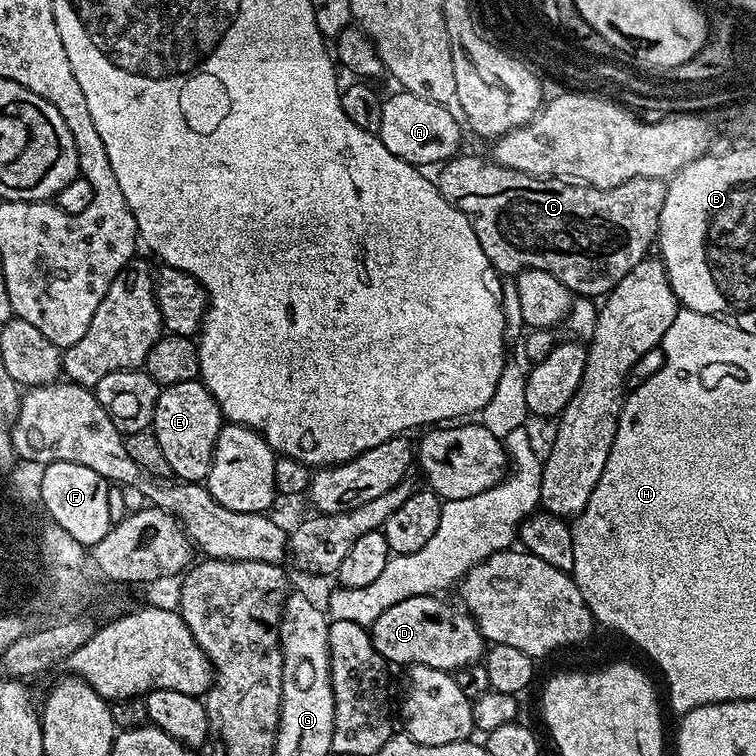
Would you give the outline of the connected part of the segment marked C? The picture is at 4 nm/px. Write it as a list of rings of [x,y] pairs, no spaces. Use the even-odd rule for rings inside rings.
[[[465,154],[457,155],[455,158],[447,161],[447,163],[443,165],[442,171],[444,171],[444,173],[441,174],[440,180],[438,179],[438,187],[440,193],[442,194],[442,198],[446,198],[446,202],[450,202],[452,205],[454,205],[454,207],[456,207],[457,210],[459,210],[459,212],[463,214],[465,219],[467,219],[469,223],[472,224],[472,229],[474,230],[474,234],[478,238],[478,242],[482,246],[482,250],[484,251],[484,253],[488,255],[489,265],[495,268],[497,273],[505,274],[504,272],[508,272],[511,270],[512,264],[524,264],[520,266],[523,266],[525,269],[528,270],[546,272],[553,281],[561,280],[561,282],[564,283],[565,286],[568,287],[570,291],[576,292],[572,294],[579,294],[581,297],[584,298],[600,298],[603,297],[605,293],[609,291],[609,289],[611,289],[612,285],[615,284],[617,280],[621,280],[621,278],[624,275],[626,275],[629,268],[634,267],[639,260],[645,259],[647,252],[644,251],[646,251],[647,248],[651,246],[651,244],[653,247],[654,241],[657,239],[658,233],[660,231],[660,215],[662,214],[662,210],[664,209],[664,199],[666,198],[666,194],[668,193],[667,183],[665,183],[663,179],[656,179],[654,177],[636,176],[634,177],[634,179],[626,180],[621,184],[619,184],[618,186],[614,186],[613,188],[594,188],[583,182],[569,182],[567,179],[564,178],[545,178],[543,176],[537,176],[530,172],[519,172],[518,170],[514,170],[513,168],[503,168],[500,164],[497,164],[495,162],[489,162],[489,164],[487,164],[486,161],[479,160],[479,158],[476,156],[464,156],[464,155]]]

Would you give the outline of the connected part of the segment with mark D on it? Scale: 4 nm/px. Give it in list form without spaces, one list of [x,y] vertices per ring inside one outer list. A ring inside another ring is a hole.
[[[428,600],[422,603],[424,604],[420,607],[410,602],[390,606],[370,626],[372,645],[377,648],[385,661],[392,663],[393,660],[394,663],[400,664],[408,660],[407,662],[422,663],[451,673],[448,664],[454,664],[460,670],[465,667],[460,660],[468,666],[474,660],[481,659],[486,648],[486,641],[471,619],[466,618],[464,622],[456,624],[432,620],[428,617],[432,613],[436,616],[440,615],[444,610],[443,606],[436,602],[430,604]]]

